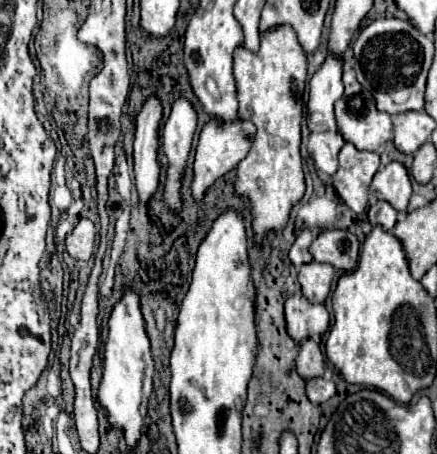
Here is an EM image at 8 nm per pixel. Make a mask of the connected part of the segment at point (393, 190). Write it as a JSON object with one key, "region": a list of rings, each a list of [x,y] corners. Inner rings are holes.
{"region":[[[389,163],[381,171],[377,171],[369,189],[371,189],[371,195],[375,195],[377,199],[391,203],[395,211],[399,213],[407,211],[407,205],[411,199],[411,181],[405,165]]]}

